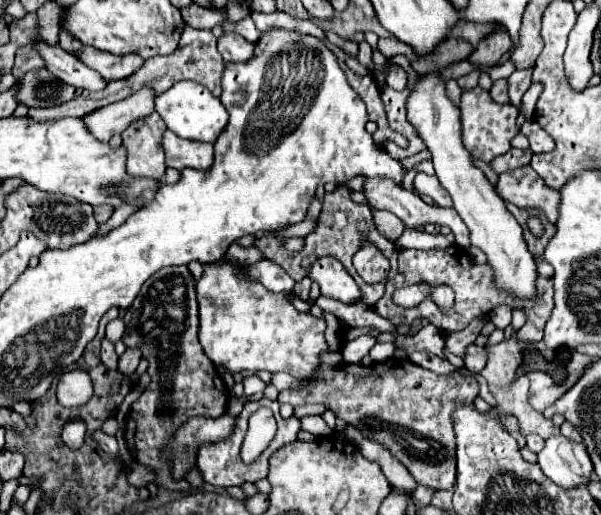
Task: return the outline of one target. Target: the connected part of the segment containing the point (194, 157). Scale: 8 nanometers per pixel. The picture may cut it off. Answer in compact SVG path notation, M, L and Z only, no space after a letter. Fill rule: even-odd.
M166 130L162 136L162 148L166 152L166 166L172 166L176 170L182 170L186 166L206 170L214 162L212 144L184 140L170 130Z

